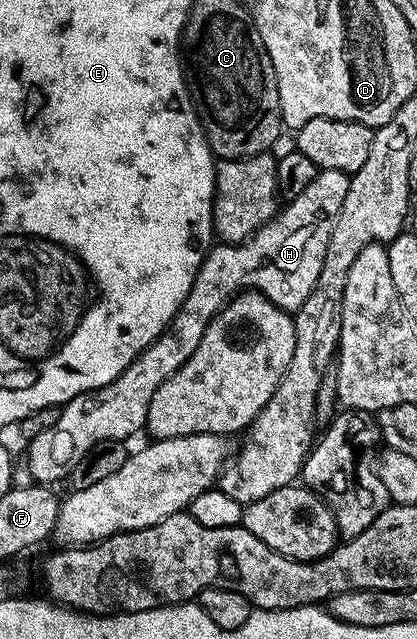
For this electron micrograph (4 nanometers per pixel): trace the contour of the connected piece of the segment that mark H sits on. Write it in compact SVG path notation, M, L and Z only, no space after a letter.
M320 170L317 178L309 182L309 187L301 194L297 194L297 198L286 201L275 213L275 217L257 229L250 240L241 244L216 243L201 262L201 270L197 270L193 286L181 310L177 310L171 325L117 379L106 384L104 388L86 392L85 395L73 398L68 404L62 405L57 426L53 426L53 430L45 430L45 434L37 434L37 438L29 441L26 445L25 468L30 472L32 481L44 486L55 486L58 480L66 481L77 464L98 443L106 440L126 441L127 436L133 435L134 432L142 433L149 414L149 402L153 402L153 394L157 394L159 387L191 357L197 346L201 346L201 338L209 321L240 292L257 291L283 311L292 314L298 312L305 298L309 298L309 294L317 286L317 274L321 274L321 266L325 262L325 250L329 246L333 226L341 214L341 206L345 202L345 194L349 194L350 185L351 176L348 173L341 170Z

